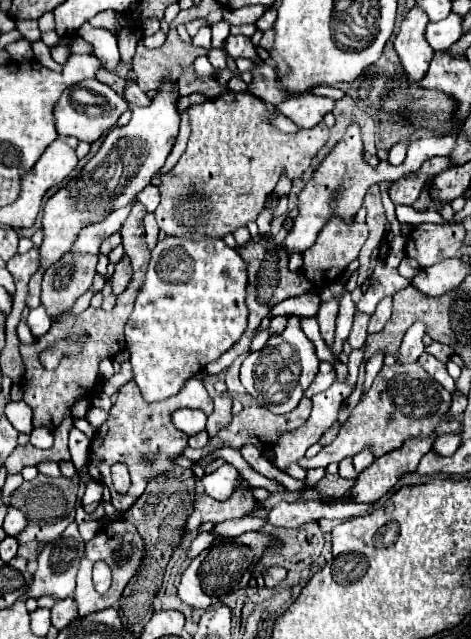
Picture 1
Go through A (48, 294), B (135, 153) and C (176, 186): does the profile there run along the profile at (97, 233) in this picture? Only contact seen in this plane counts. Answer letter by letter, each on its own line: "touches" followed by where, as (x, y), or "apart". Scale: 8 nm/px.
A: touches (83, 253)
B: touches (94, 223)
C: apart

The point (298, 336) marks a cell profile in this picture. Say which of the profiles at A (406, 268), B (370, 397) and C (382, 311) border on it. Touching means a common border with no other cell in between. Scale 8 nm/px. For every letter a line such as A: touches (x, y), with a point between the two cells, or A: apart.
A: apart
B: apart
C: apart

